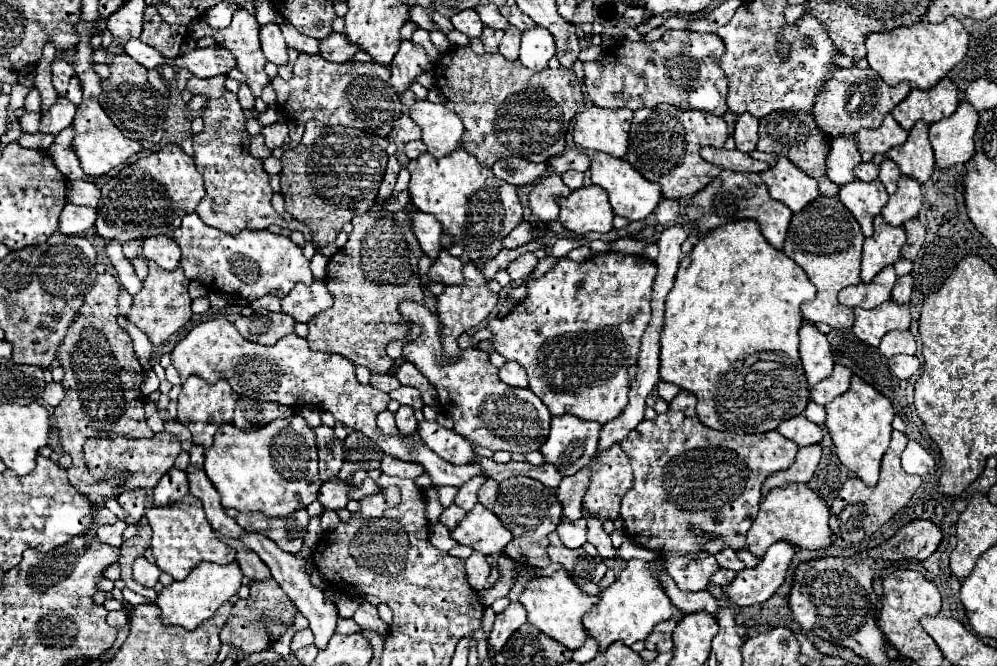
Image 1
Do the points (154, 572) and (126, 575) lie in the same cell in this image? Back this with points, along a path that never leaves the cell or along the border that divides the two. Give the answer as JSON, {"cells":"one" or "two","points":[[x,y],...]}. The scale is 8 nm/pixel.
{"cells":"two","points":[[143,556],[138,557],[134,561],[134,564],[132,565],[132,573],[134,579],[136,580],[136,583],[139,583],[144,587],[154,588]]}

